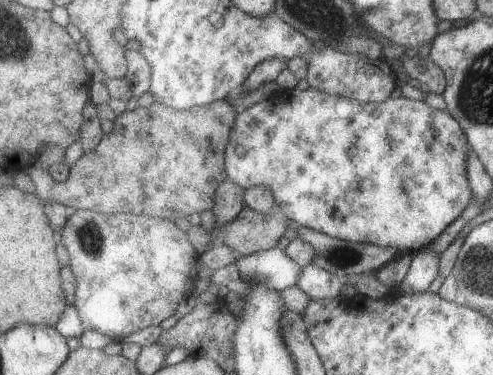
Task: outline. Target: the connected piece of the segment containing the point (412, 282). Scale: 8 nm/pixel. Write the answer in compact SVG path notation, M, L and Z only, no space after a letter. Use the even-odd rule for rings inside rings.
M426 247L412 253L412 259L399 286L405 294L427 291L438 274L438 254Z

